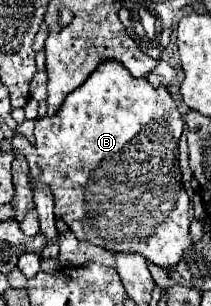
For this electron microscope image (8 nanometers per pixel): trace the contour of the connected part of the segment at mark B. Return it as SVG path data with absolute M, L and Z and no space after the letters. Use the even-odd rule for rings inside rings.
M109 62L101 64L97 68L97 72L93 72L89 76L87 82L83 82L79 88L75 88L61 104L61 108L57 110L57 114L53 116L43 116L37 120L35 124L35 148L37 148L37 166L41 170L39 174L39 182L47 184L51 188L51 194L55 198L55 216L63 218L69 226L69 230L77 236L77 240L87 240L95 246L107 248L111 252L139 252L143 254L149 262L153 262L155 266L161 268L175 268L177 262L181 260L181 254L193 246L191 238L189 238L189 196L183 188L181 182L181 172L179 172L179 164L177 164L177 144L183 132L183 122L181 116L175 108L175 102L171 98L171 94L167 92L167 88L153 88L147 80L135 80L127 68L123 68L119 62Z

